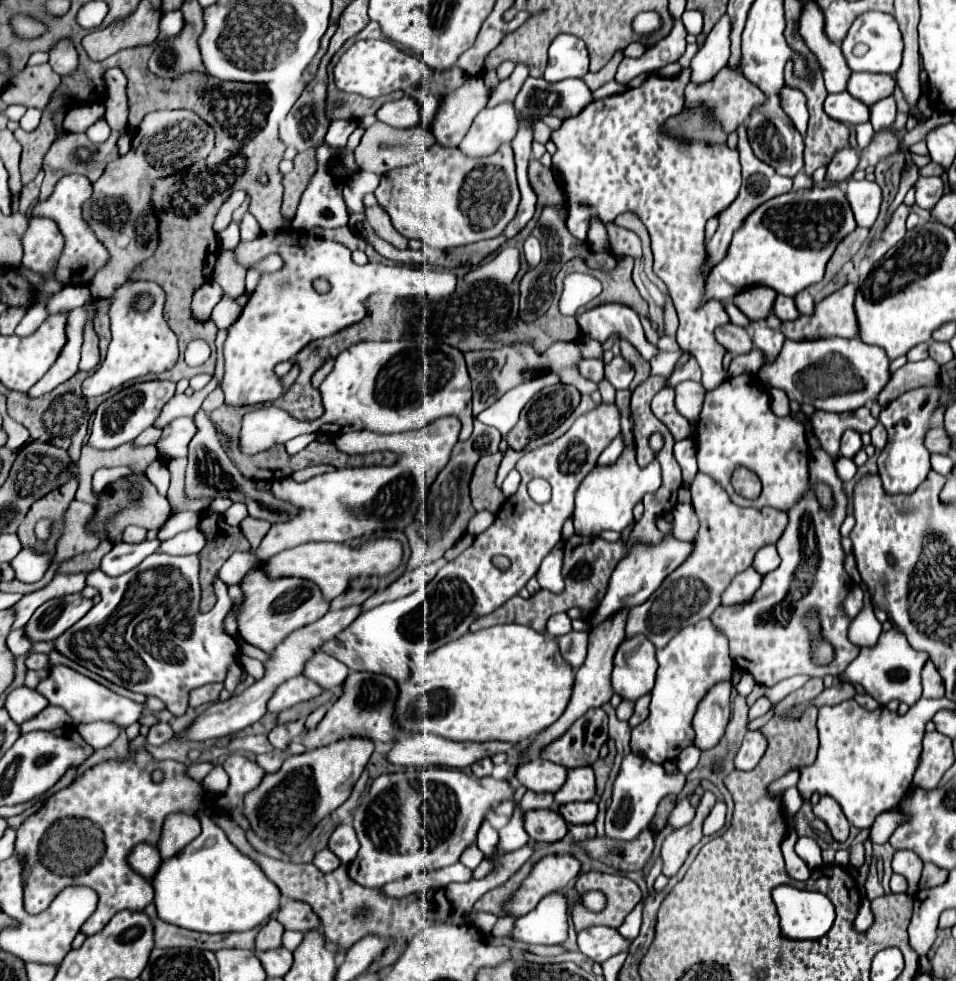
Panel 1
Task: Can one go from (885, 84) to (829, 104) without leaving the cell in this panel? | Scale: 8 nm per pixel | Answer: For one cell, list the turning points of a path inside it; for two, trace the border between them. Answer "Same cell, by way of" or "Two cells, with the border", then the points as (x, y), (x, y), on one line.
Two cells, with the border (847, 90), (850, 95), (853, 95), (871, 108)

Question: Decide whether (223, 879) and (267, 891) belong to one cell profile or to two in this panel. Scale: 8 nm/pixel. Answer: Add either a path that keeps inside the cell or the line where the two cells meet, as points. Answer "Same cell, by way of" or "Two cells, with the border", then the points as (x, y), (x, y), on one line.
Same cell, by way of (233, 892)

